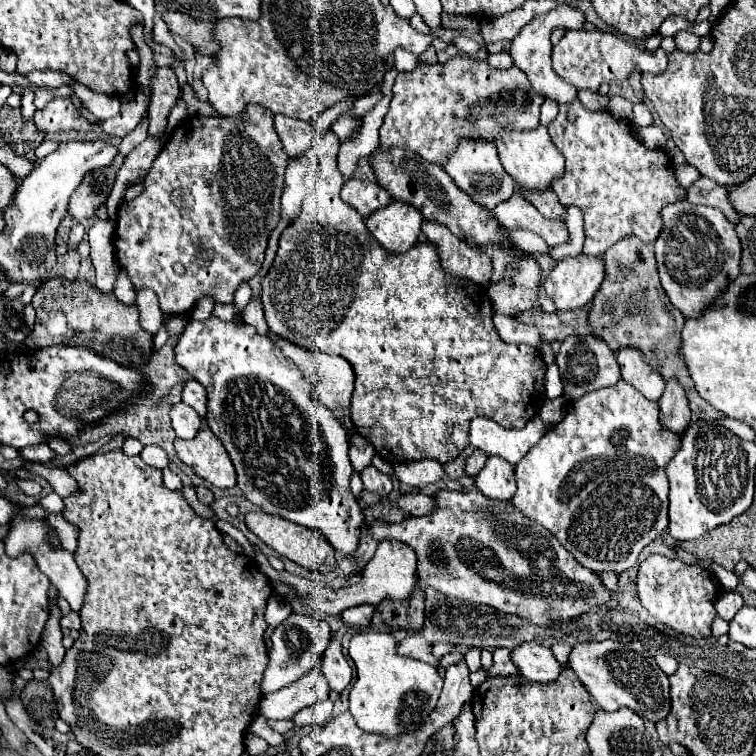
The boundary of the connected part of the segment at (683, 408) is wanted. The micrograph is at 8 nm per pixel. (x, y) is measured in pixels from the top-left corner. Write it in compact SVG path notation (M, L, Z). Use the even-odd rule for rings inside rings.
M676 379L666 381L666 389L662 399L658 401L658 407L660 407L660 425L674 433L682 433L686 425L692 421L688 399L684 395L682 385Z

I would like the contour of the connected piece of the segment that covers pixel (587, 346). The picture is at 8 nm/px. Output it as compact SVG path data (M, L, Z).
M570 335L560 347L560 353L556 357L556 363L560 367L560 375L564 381L564 399L574 401L590 391L616 385L620 381L620 367L616 363L614 353L608 349L604 341L592 335Z

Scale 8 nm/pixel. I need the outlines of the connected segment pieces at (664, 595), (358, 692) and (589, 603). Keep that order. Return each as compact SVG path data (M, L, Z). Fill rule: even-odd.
M650 555L642 561L638 571L638 597L642 605L660 623L672 627L678 633L692 637L710 637L710 623L716 617L714 603L720 595L718 585L710 573L698 565L686 565L680 559L668 559L662 555Z
M360 631L350 639L348 655L356 665L358 681L350 691L350 713L360 729L396 737L422 727L424 719L436 707L442 691L438 669L412 657L398 655L398 641L388 631Z
M440 489L432 495L434 507L432 513L422 517L406 517L396 525L382 525L382 521L370 523L372 535L382 541L384 537L398 539L412 547L418 555L418 577L420 583L432 587L448 597L456 597L468 603L490 605L508 615L516 615L532 625L548 629L552 623L570 623L582 615L594 615L610 601L612 593L604 587L602 579L582 567L574 555L564 549L556 537L542 529L536 521L528 521L524 513L514 509L512 501L498 501L482 495L478 489L472 491L446 491Z

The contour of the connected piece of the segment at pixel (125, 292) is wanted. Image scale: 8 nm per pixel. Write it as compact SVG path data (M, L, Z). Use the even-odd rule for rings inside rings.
M118 269L118 279L116 279L116 285L114 285L114 293L118 297L118 301L122 301L124 305L134 305L136 303L136 293L134 293L134 287L130 285L130 277L126 277L126 269Z

